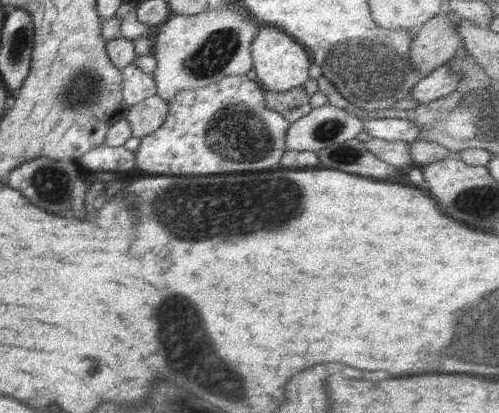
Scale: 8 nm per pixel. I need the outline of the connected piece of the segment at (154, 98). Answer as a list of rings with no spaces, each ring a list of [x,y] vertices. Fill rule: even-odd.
[[[154,94],[129,108],[124,117],[130,122],[133,137],[142,139],[162,125],[168,111],[168,102]]]

